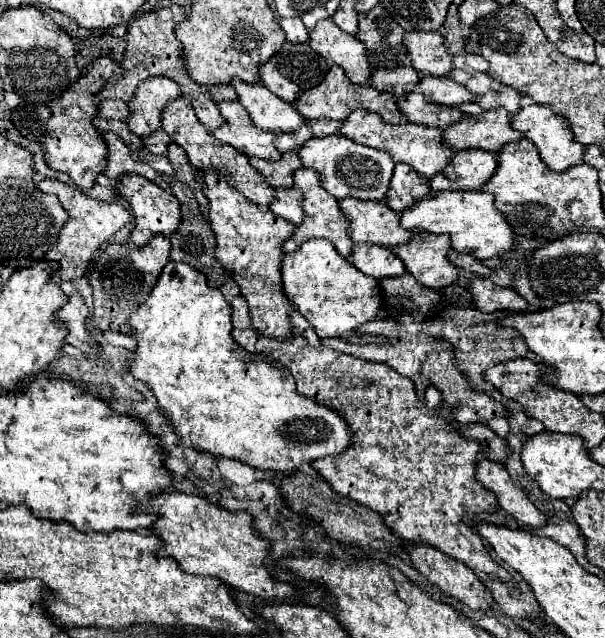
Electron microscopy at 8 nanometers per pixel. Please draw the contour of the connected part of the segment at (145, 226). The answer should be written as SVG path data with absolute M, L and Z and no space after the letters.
M122 176L120 184L116 184L116 188L118 188L118 194L122 194L132 206L136 226L134 226L130 238L136 246L146 246L152 240L152 236L156 236L156 234L170 236L172 232L176 232L176 226L180 226L182 212L180 212L180 204L178 204L176 196L172 192L160 188L158 184L142 178L142 176Z

